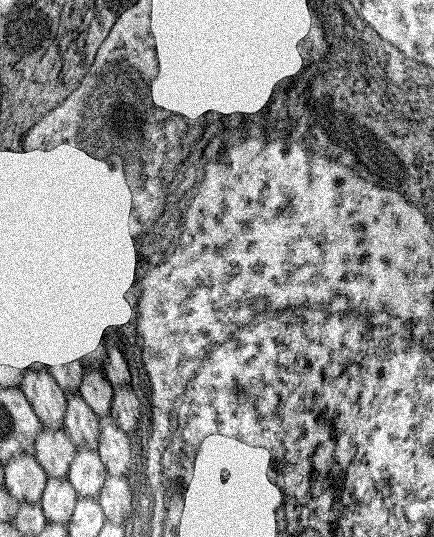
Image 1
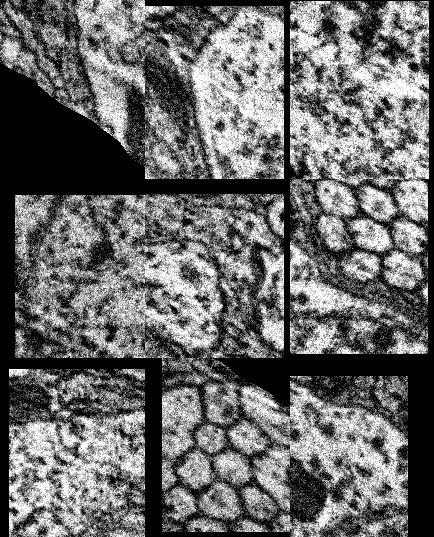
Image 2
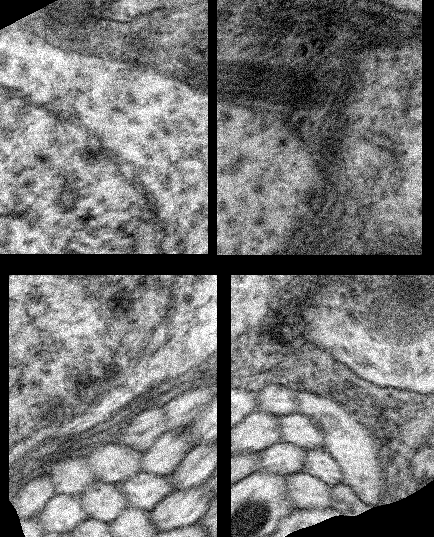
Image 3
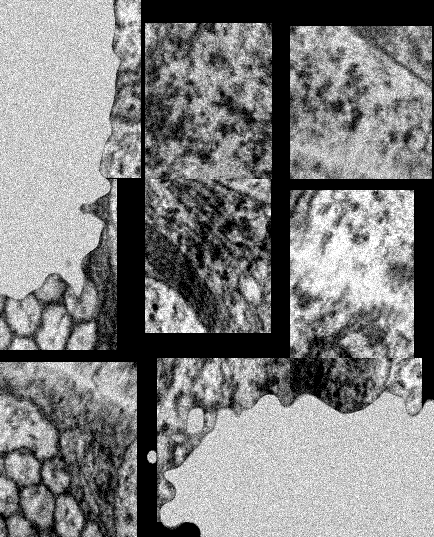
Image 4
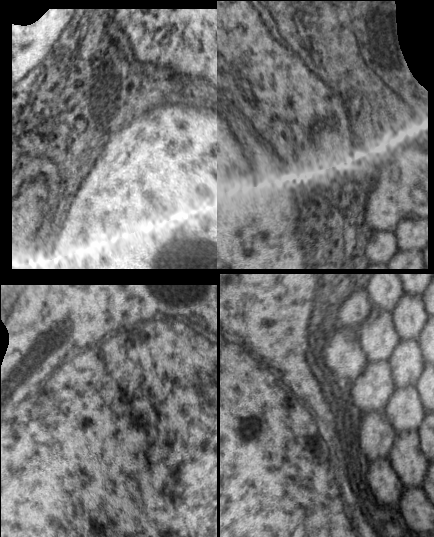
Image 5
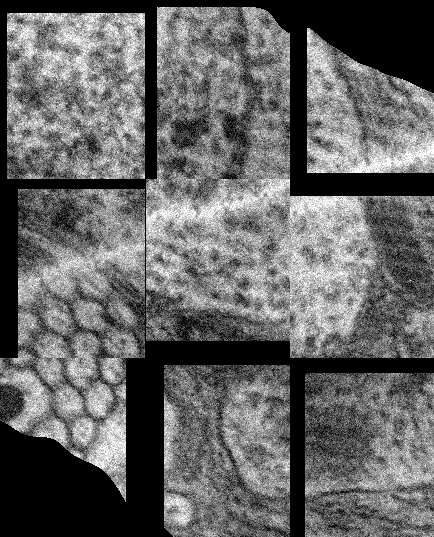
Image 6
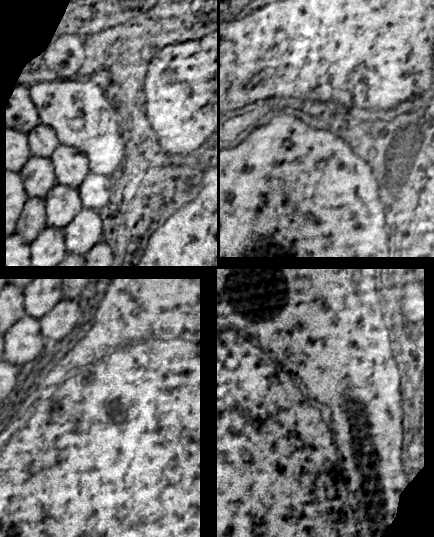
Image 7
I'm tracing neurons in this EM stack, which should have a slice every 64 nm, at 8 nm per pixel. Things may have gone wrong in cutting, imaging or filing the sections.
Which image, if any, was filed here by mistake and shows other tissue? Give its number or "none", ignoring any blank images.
none

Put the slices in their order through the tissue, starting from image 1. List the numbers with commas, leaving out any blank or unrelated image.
1, 3, 6, 4, 2, 7, 5

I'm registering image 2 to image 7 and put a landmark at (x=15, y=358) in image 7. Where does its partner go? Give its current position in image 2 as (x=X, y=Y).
(x=411, y=279)

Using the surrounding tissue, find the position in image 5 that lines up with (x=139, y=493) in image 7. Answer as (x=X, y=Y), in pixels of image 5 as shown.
(x=197, y=517)

